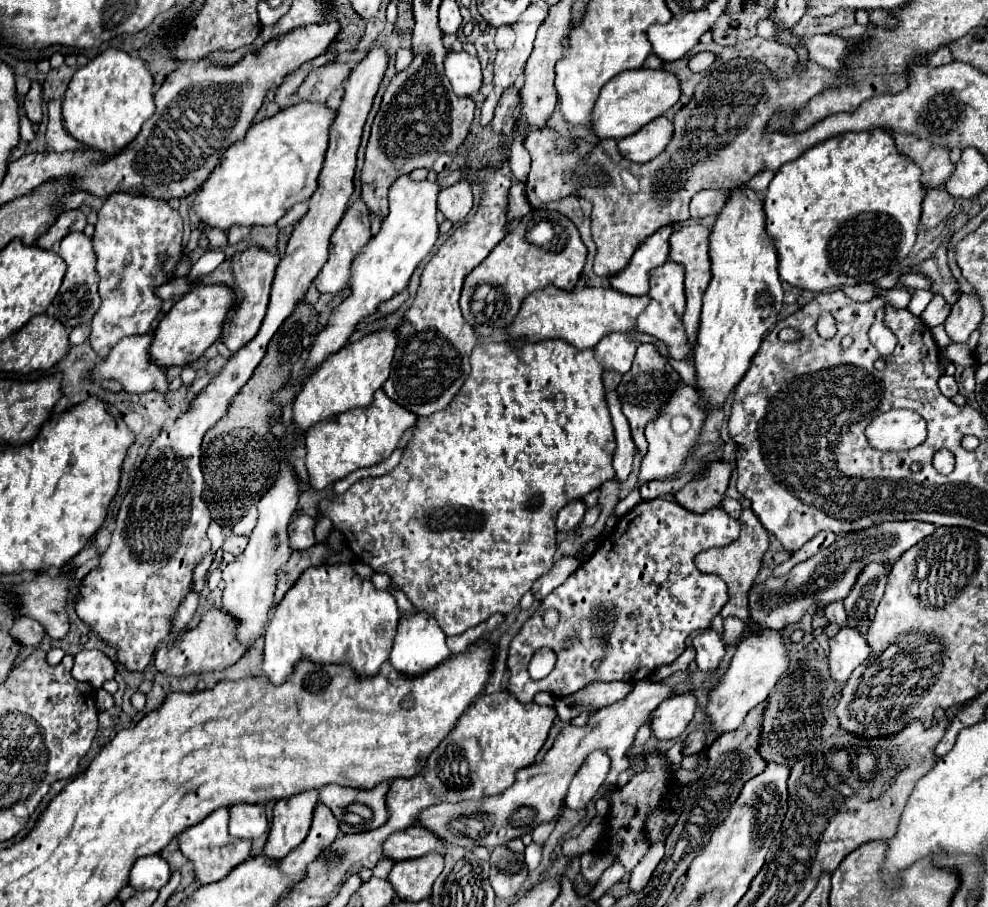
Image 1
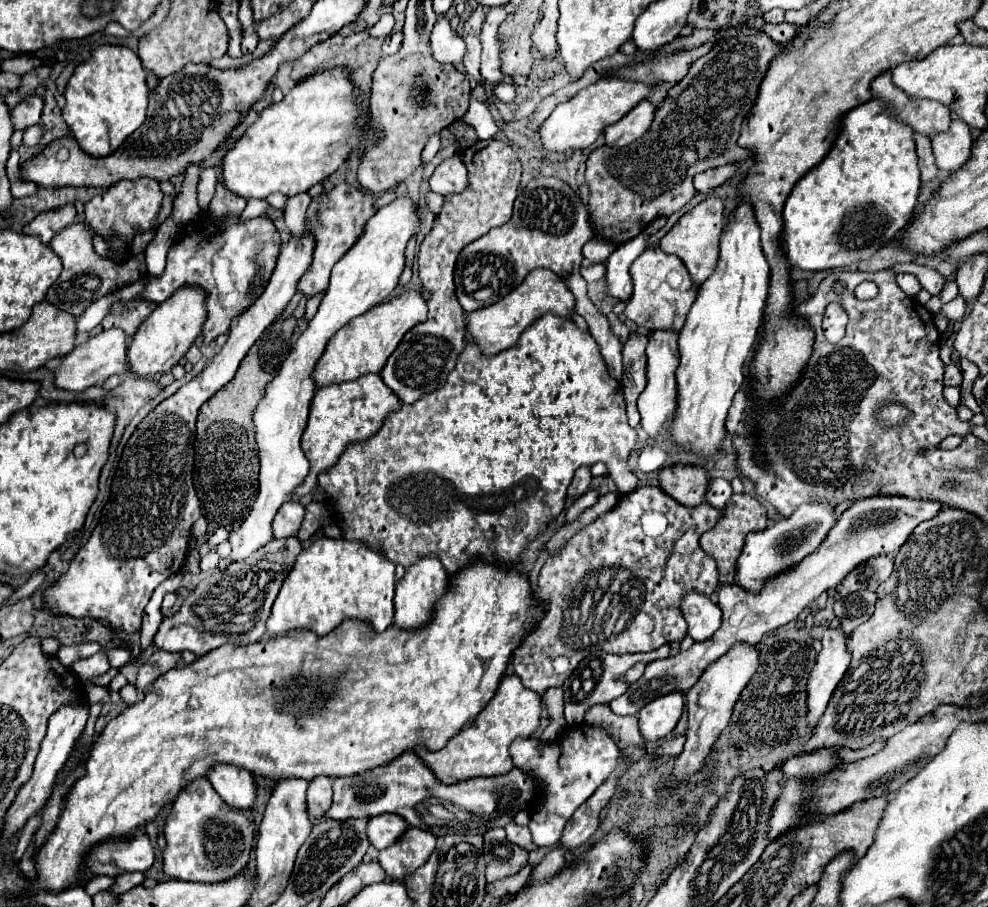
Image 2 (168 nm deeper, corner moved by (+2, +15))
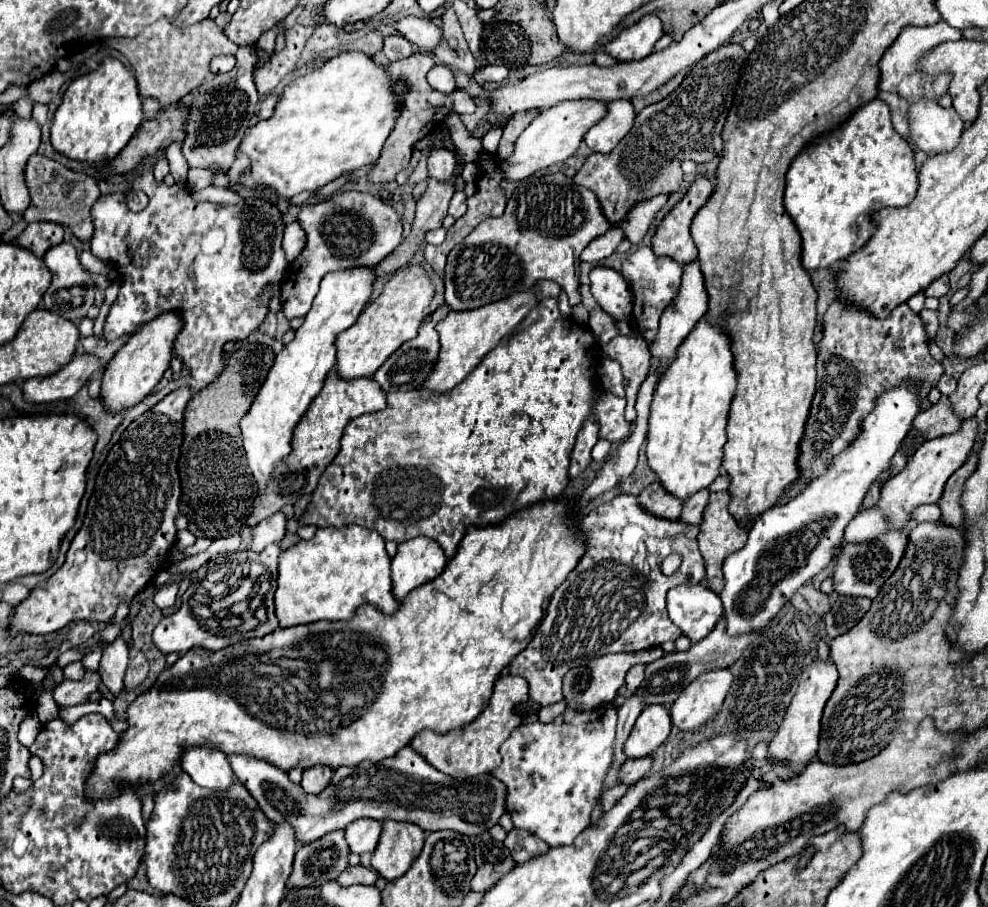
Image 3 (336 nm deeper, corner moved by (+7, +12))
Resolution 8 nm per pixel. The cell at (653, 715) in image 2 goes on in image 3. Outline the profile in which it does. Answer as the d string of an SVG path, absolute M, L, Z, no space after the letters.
M647 705L625 743L627 757L651 755L671 733L671 715L665 705Z

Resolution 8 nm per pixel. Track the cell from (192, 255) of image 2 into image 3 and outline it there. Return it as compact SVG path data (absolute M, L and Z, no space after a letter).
M153 171L141 173L133 181L133 189L141 189L149 197L149 205L141 213L131 213L127 209L123 193L101 195L91 209L95 225L91 251L99 259L113 261L121 275L121 291L105 321L105 339L113 341L125 333L131 335L139 325L149 323L165 311L179 311L183 317L183 329L175 341L175 353L187 367L191 367L191 375L197 381L213 383L213 379L223 369L223 345L227 341L247 339L247 335L263 323L269 307L263 301L259 303L257 295L263 293L265 285L277 283L287 267L287 259L281 249L281 213L271 201L257 197L247 197L245 203L239 205L207 201L197 203L193 201L189 189L183 185L157 185Z

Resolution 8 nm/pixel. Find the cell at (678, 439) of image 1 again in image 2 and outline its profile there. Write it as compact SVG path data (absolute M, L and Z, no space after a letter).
M654 330L650 334L650 342L646 346L646 356L648 356L648 366L646 366L646 376L648 376L648 386L638 398L638 410L642 416L642 428L646 434L656 436L658 430L662 428L664 422L668 422L676 410L676 368L680 362L678 354L678 332L674 330Z

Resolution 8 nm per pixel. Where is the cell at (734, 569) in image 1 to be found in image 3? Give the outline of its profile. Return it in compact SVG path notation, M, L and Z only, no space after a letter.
M721 491L721 493L711 493L709 497L709 505L703 513L703 523L701 523L701 531L699 531L699 549L701 549L701 555L705 559L705 567L707 567L707 583L709 583L709 589L719 593L721 587L725 585L723 581L723 575L721 575L721 567L723 567L723 561L737 549L745 547L745 539L747 539L747 533L749 533L749 527L753 525L753 519L735 519L731 513L729 513L729 499L731 499L731 493L727 491Z

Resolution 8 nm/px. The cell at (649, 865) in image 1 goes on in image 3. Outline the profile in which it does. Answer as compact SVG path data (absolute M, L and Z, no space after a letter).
M725 669L705 671L701 679L689 683L671 707L673 725L681 731L695 731L707 725L723 707L725 695L733 683L733 673Z

